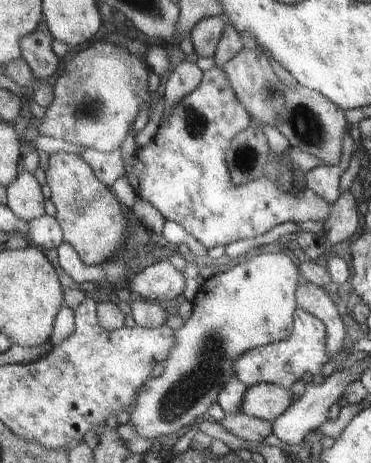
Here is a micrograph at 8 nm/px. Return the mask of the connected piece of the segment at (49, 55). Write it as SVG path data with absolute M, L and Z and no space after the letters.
M47 25L23 39L23 57L30 62L41 82L46 82L60 71L60 57L56 55L52 41L54 34Z

